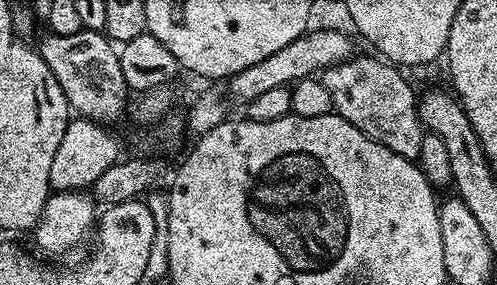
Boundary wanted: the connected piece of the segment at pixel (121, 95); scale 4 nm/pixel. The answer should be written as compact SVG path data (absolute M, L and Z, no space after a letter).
M82 29L75 35L59 35L46 32L39 44L41 58L51 67L70 110L76 116L89 121L113 123L125 113L131 90L123 79L123 67L118 50L114 48L104 32L95 29Z

